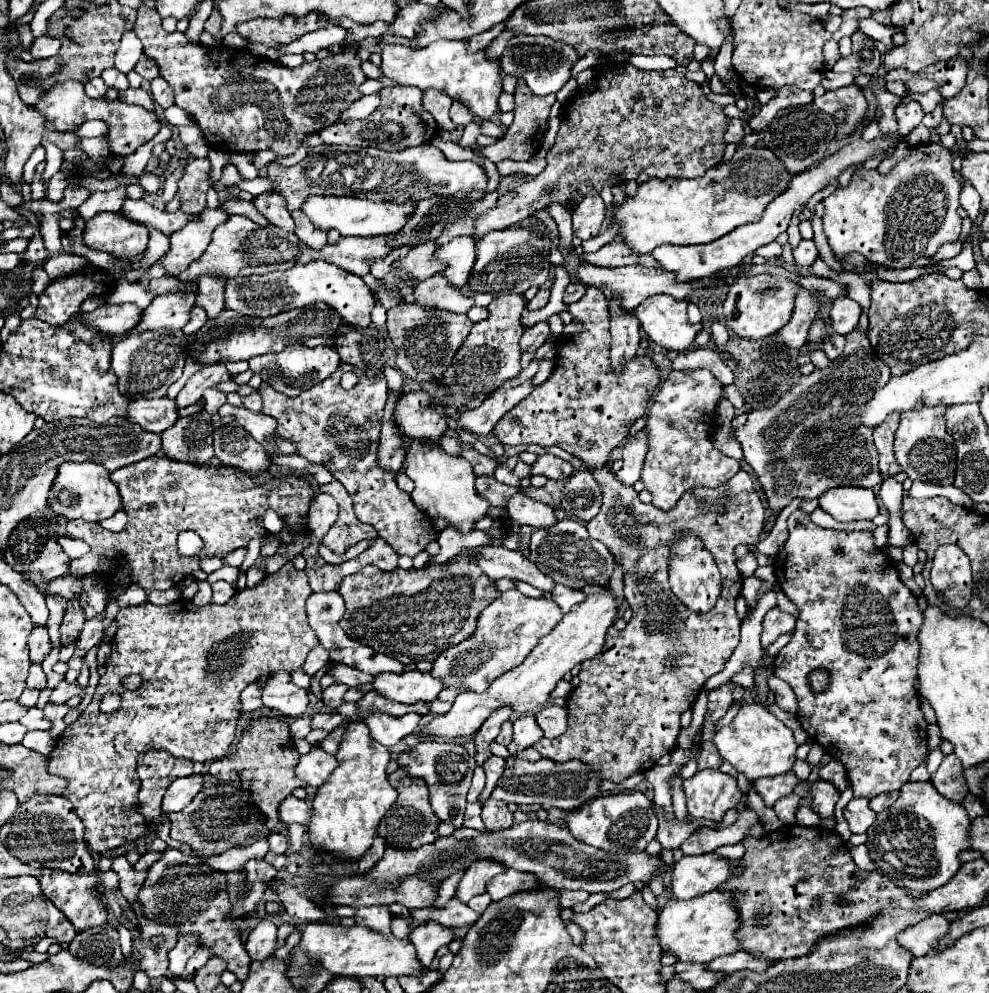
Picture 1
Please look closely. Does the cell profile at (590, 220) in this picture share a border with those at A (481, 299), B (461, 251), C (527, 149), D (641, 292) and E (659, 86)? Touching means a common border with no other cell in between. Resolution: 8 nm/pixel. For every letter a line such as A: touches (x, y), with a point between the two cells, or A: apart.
A: apart
B: apart
C: apart
D: apart
E: touches (590, 190)

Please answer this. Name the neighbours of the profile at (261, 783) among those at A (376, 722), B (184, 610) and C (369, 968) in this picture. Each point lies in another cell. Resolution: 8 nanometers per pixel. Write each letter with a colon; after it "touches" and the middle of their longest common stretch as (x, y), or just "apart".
A: apart
B: touches (227, 755)
C: apart

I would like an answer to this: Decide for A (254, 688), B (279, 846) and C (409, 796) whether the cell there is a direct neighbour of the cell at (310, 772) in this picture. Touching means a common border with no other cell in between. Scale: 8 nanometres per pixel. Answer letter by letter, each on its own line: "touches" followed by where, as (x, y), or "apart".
A: apart
B: apart
C: apart

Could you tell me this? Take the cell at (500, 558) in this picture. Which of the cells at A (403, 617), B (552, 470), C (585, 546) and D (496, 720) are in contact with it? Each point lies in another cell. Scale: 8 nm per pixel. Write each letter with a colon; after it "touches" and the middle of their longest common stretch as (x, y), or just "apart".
A: touches (482, 569)
B: apart
C: touches (540, 569)
D: apart

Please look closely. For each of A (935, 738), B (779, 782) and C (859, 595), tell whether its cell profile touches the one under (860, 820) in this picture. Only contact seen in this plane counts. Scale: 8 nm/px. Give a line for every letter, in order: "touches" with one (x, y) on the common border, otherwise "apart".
A: apart
B: apart
C: touches (863, 797)

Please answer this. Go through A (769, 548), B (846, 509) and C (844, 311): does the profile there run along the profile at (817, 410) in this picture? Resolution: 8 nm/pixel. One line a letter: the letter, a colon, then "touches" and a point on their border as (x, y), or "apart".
A: touches (788, 504)
B: touches (844, 485)
C: touches (851, 331)

